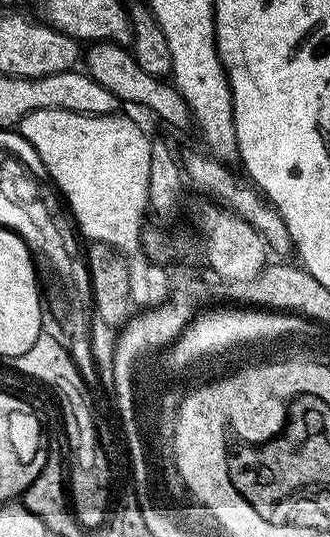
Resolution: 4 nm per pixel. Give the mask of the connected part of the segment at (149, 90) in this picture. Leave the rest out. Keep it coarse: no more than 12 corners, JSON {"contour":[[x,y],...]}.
{"contour":[[92,43],[87,75],[175,128],[191,111],[174,83],[145,74],[126,47]]}

